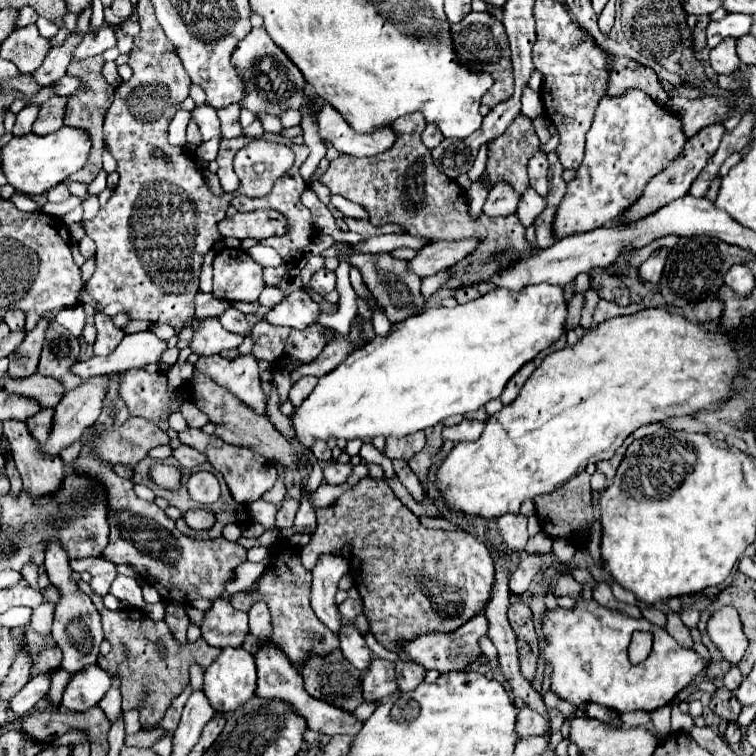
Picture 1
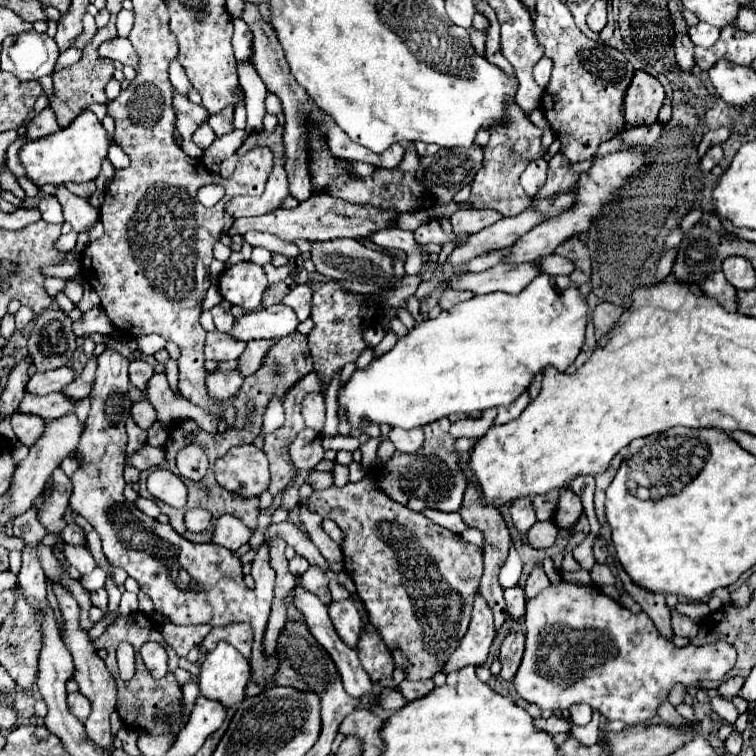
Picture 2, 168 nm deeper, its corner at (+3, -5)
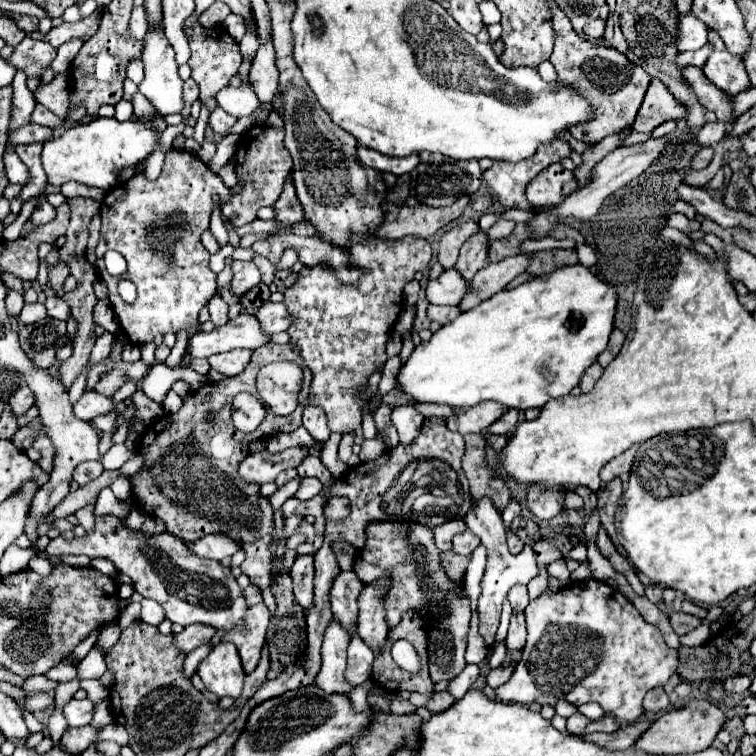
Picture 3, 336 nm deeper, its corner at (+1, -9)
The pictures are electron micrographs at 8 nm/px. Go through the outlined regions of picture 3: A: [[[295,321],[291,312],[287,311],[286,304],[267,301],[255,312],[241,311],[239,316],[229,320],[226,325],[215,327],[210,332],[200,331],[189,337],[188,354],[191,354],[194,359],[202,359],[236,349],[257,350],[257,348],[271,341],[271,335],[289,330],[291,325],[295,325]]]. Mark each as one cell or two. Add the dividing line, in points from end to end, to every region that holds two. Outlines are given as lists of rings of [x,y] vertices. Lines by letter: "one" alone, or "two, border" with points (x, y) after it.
A: two, border (254, 312), (261, 327), (271, 334)

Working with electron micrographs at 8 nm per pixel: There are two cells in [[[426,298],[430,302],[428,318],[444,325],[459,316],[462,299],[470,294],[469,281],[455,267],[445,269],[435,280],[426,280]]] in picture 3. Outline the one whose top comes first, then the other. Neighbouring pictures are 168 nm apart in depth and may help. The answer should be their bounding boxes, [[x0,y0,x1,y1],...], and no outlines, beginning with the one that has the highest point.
[[424,267,471,305],[427,304,461,325]]

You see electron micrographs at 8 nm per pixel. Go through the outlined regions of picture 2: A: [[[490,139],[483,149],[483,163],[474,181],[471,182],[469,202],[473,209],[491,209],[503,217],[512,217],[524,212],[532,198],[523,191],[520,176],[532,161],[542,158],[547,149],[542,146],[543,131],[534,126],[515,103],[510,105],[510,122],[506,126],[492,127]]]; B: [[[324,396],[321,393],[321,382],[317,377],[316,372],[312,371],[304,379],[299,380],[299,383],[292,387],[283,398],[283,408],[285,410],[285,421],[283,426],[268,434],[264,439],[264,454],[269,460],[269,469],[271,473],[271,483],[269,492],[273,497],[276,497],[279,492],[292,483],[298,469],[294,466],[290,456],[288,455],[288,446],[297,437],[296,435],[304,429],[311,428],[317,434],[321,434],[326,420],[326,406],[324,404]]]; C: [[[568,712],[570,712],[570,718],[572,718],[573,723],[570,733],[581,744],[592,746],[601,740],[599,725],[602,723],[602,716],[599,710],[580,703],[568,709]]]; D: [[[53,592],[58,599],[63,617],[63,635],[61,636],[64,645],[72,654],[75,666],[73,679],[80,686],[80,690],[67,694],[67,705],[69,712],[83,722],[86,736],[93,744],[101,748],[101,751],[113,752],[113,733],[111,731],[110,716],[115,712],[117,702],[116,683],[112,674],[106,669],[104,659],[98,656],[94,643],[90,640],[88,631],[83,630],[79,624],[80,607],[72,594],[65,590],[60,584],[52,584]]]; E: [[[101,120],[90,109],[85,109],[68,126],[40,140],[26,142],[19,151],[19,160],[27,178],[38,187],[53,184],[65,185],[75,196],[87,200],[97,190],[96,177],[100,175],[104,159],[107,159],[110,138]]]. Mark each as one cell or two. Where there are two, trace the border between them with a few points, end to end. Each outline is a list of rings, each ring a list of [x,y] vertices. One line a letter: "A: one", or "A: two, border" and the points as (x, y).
A: one
B: two, border (320, 392), (312, 391), (302, 401), (300, 413), (305, 426)
C: two, border (593, 709), (591, 717), (585, 725), (573, 725)
D: two, border (78, 691), (88, 700), (90, 705), (90, 712), (84, 722)
E: two, border (94, 181), (68, 182), (65, 185)

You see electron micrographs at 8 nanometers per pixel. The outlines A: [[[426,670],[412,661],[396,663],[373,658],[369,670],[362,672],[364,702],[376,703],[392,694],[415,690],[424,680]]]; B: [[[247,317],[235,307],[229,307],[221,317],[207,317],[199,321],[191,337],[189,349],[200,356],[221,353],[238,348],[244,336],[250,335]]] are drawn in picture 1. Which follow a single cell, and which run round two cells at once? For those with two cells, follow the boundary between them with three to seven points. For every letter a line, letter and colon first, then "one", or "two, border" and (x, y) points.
A: two, border (396, 663), (395, 678), (399, 690)
B: two, border (218, 317), (220, 324), (225, 329), (243, 336)

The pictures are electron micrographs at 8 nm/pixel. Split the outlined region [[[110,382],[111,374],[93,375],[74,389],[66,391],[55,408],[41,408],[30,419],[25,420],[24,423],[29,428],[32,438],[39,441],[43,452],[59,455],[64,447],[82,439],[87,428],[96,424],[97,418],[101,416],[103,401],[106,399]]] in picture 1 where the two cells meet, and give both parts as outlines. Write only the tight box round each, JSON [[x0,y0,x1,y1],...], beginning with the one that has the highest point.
[[41,374,111,455],[24,408,54,445]]

